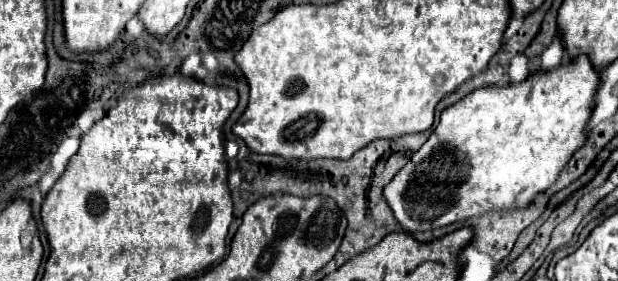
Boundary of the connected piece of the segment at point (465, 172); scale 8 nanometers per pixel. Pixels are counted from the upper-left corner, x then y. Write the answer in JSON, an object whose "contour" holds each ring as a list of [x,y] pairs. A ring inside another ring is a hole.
{"contour":[[[580,55],[576,61],[572,59],[550,73],[534,73],[518,85],[482,87],[446,107],[430,139],[384,187],[384,199],[396,221],[414,233],[444,227],[488,211],[528,207],[538,193],[546,191],[558,179],[560,169],[570,161],[572,153],[584,145],[598,83],[598,69],[590,65],[588,57]]]}

